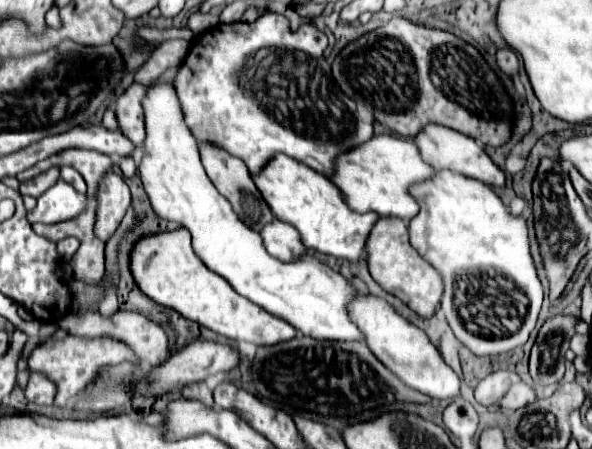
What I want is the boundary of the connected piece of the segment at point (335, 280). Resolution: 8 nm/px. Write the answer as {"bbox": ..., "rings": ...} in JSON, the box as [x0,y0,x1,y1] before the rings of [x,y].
{"bbox":[138,81,364,341],"rings":[[[152,81],[142,107],[146,141],[138,171],[154,213],[186,227],[192,235],[194,253],[210,271],[224,277],[236,293],[288,321],[300,333],[326,341],[364,341],[358,327],[346,315],[346,305],[356,295],[352,283],[312,255],[296,263],[284,263],[266,253],[262,237],[246,227],[232,211],[230,203],[216,191],[202,167],[198,141],[182,117],[174,87]]]}

